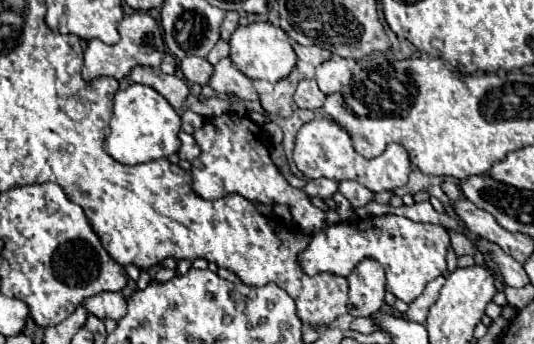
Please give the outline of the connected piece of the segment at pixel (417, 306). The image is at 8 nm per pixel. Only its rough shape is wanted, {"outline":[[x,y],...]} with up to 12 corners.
{"outline":[[444,278],[432,280],[424,294],[402,314],[398,318],[426,324],[428,310],[436,302]]}

